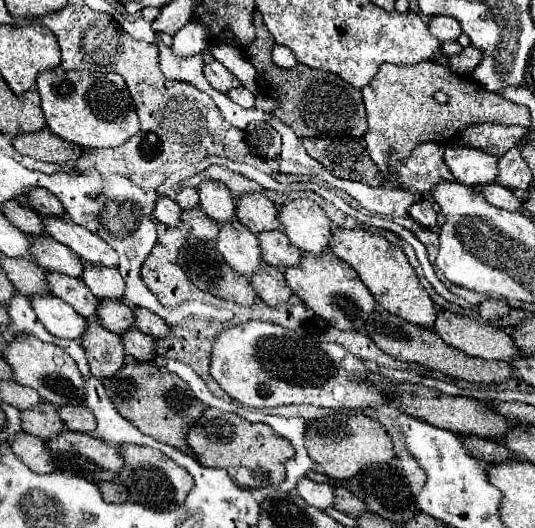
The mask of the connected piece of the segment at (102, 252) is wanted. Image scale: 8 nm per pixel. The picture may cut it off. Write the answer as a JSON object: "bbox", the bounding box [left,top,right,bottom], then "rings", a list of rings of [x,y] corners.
{"bbox":[43,216,119,266],"rings":[[[45,216],[43,226],[49,236],[69,246],[77,256],[81,256],[81,260],[103,266],[117,266],[119,256],[115,254],[115,250],[105,240],[91,234],[87,228],[71,220],[67,222],[63,216]]]}

